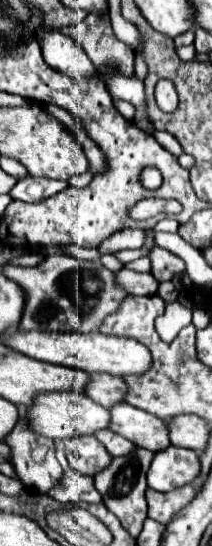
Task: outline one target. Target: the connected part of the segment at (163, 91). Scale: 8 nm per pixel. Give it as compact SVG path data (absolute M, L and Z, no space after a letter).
M167 79L159 81L157 87L155 87L155 99L157 99L157 105L161 111L165 113L171 113L177 109L177 91L175 91L175 85Z

